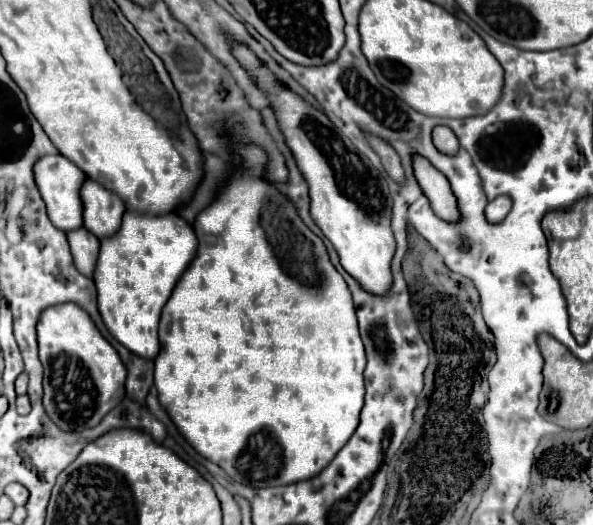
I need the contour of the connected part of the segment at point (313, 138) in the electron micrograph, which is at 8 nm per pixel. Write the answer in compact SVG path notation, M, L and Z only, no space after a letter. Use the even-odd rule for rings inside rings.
M236 45L236 57L240 57L240 61L256 73L256 77L260 75L260 85L272 93L272 107L276 109L280 129L296 157L296 163L300 165L300 171L304 173L304 179L310 185L310 215L322 229L324 237L334 245L340 265L360 283L364 291L386 297L392 287L390 263L396 251L394 233L390 229L392 195L386 179L374 165L368 165L364 155L360 157L350 139L338 133L324 113L316 111L296 93L280 85L274 75L270 75L268 69L262 67L252 53L248 53L248 49Z

